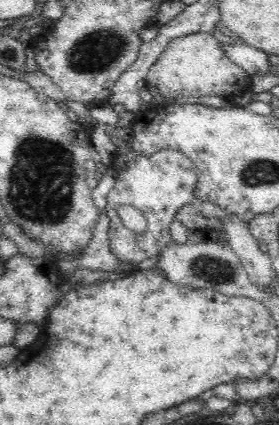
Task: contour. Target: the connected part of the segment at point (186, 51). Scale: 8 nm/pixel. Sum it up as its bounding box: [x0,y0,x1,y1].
[146,32,252,99]

